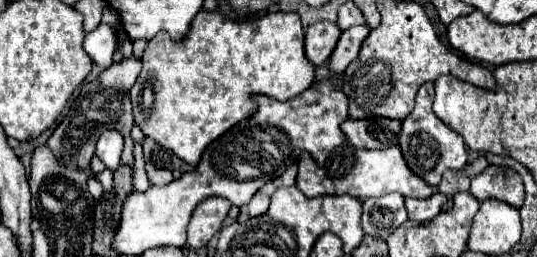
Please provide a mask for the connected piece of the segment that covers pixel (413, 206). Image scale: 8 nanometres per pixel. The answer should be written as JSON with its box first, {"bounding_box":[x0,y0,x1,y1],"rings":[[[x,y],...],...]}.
{"bounding_box":[405,191,447,223],"rings":[[[435,191],[429,199],[405,199],[405,207],[407,207],[409,219],[425,223],[425,221],[433,219],[441,211],[445,201],[447,201],[445,195]]]}

